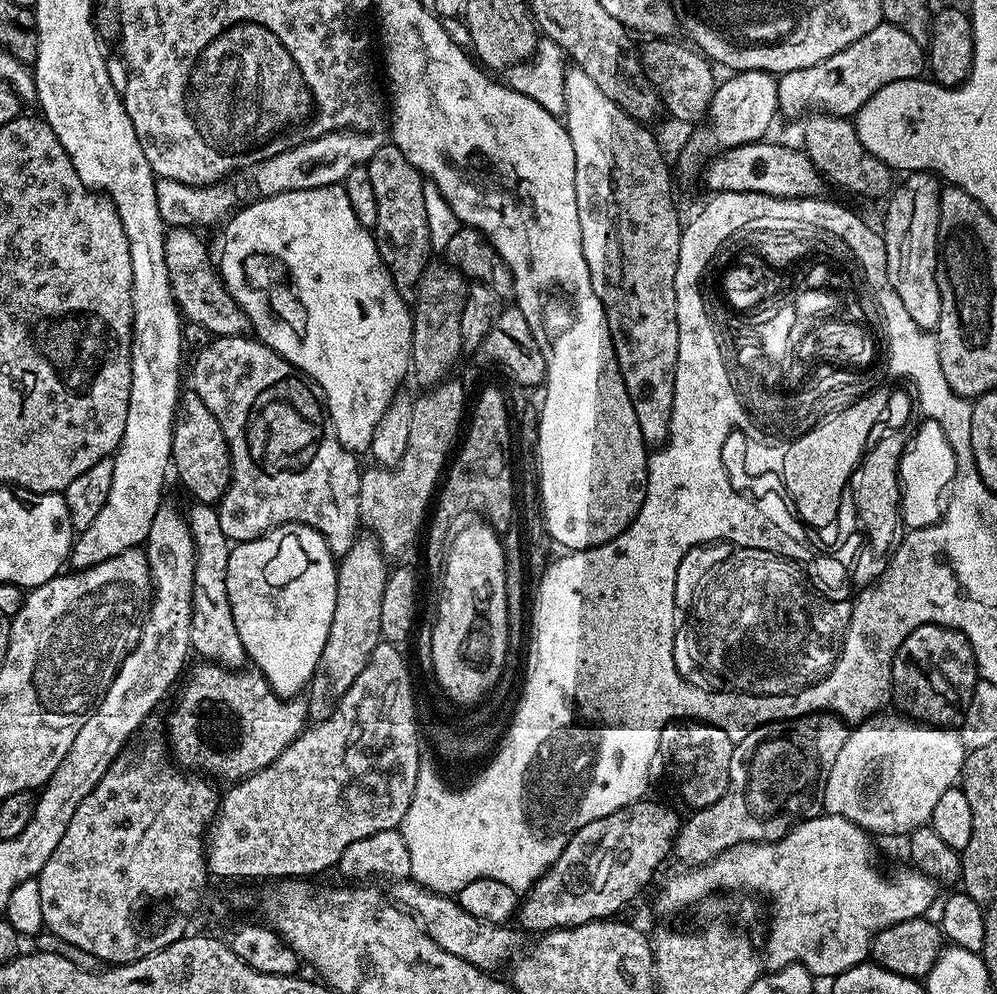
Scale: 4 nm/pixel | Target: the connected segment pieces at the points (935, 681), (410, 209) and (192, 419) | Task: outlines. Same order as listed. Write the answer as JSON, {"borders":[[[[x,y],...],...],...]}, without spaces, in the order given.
{"borders":[[[[923,624],[912,631],[898,646],[892,663],[892,700],[901,708],[905,717],[925,726],[956,726],[961,723],[970,706],[972,691],[976,685],[976,655],[968,644],[968,638],[956,628],[943,628],[940,624]]],[[[391,142],[381,143],[378,154],[368,160],[366,167],[370,183],[374,186],[374,199],[378,202],[374,229],[378,254],[397,288],[415,289],[425,268],[429,267],[428,255],[434,252],[430,242],[430,226],[426,226],[426,181],[414,166],[410,166],[406,154],[402,154],[402,150]]],[[[191,390],[181,395],[172,429],[172,468],[183,486],[197,503],[217,503],[223,499],[230,478],[231,452],[218,418],[206,407],[206,402]]]]}

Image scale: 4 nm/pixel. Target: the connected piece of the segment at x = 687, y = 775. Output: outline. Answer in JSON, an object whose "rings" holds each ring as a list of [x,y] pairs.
{"rings":[[[673,722],[665,728],[664,735],[660,738],[660,747],[663,759],[664,756],[668,759],[668,772],[672,775],[681,798],[689,804],[689,809],[709,808],[724,797],[734,747],[726,730],[718,730],[710,724],[699,722]]]}

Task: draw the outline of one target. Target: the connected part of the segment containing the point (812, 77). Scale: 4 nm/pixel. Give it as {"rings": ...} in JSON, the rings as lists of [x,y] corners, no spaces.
{"rings":[[[882,22],[874,30],[870,30],[870,34],[858,38],[858,42],[846,46],[846,50],[842,50],[814,66],[806,66],[802,70],[783,73],[778,80],[779,115],[781,117],[800,115],[803,117],[813,110],[819,110],[830,116],[848,118],[855,114],[875,92],[882,90],[882,86],[899,80],[915,80],[923,73],[920,71],[925,71],[925,68],[926,52],[922,45],[914,38],[910,38],[910,34],[906,34],[906,30]]]}

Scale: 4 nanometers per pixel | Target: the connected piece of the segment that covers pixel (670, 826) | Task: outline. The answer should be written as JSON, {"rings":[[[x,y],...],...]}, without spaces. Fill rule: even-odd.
{"rings":[[[638,800],[606,818],[598,818],[579,828],[570,837],[558,860],[528,889],[519,905],[519,927],[525,933],[547,934],[558,928],[577,928],[579,924],[589,924],[592,920],[615,917],[651,882],[656,867],[673,851],[682,820],[670,809],[660,804],[651,804],[650,800]]]}

